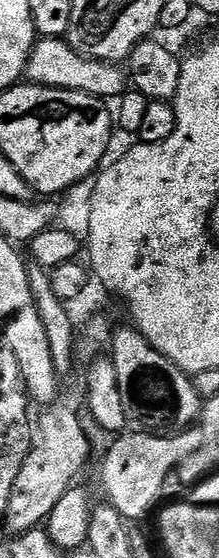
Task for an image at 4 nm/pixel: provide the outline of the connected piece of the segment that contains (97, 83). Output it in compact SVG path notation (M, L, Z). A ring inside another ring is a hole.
M40 37L31 49L25 78L28 83L37 86L48 86L54 90L80 90L82 94L92 94L95 98L118 100L129 89L128 75L119 70L122 69L116 63L81 57L63 38Z

